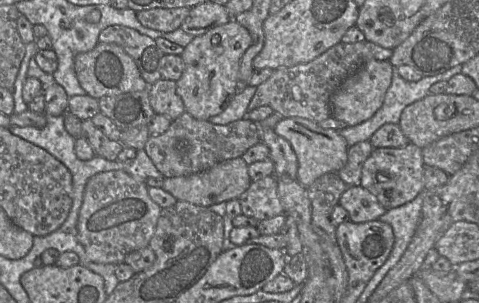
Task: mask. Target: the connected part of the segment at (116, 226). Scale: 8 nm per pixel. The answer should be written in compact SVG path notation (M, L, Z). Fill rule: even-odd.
M119 170L95 174L87 181L77 231L90 261L118 265L128 253L149 245L162 208L150 198L148 187L162 188L163 182L155 178L142 181Z

